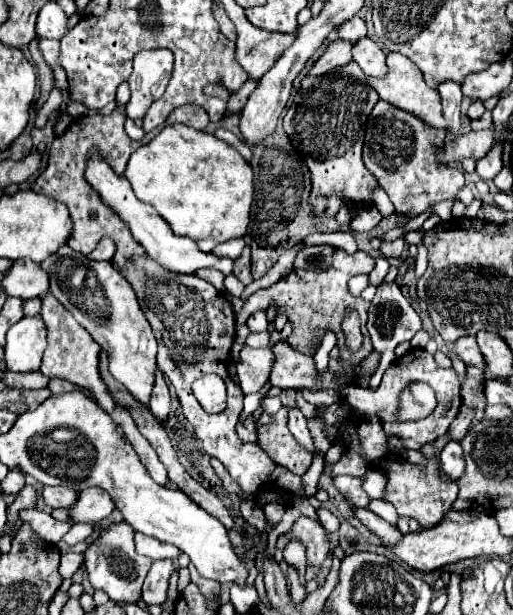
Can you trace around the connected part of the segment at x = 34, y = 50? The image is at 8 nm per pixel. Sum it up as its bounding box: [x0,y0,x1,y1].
[29,39,53,95]

